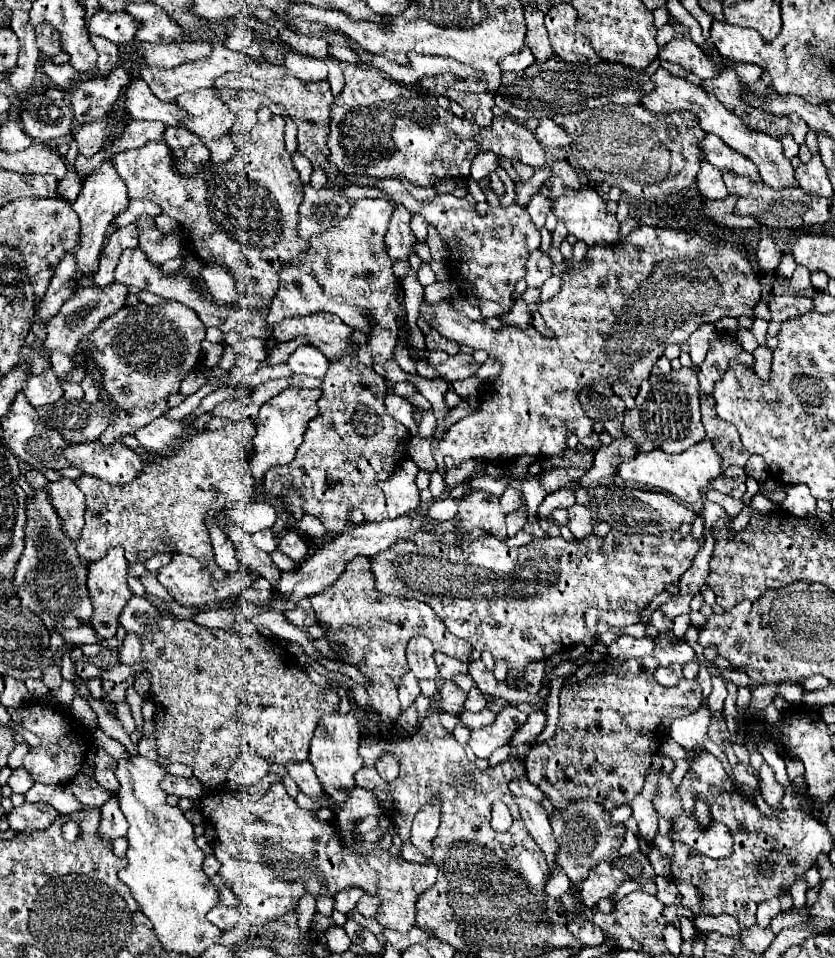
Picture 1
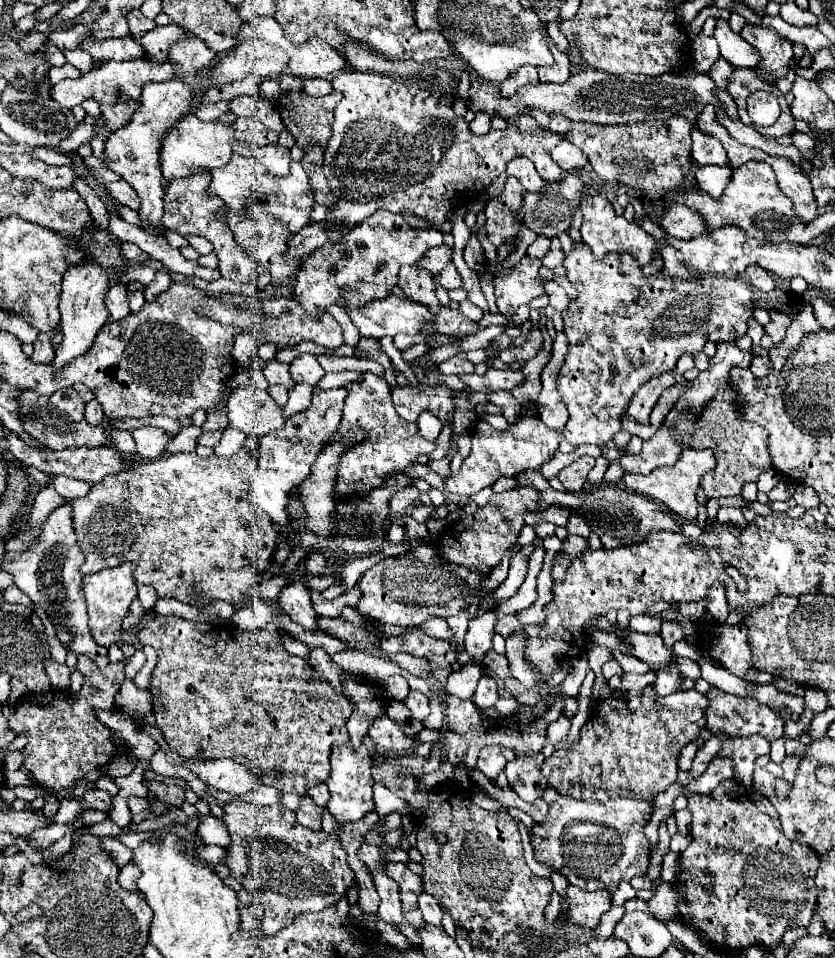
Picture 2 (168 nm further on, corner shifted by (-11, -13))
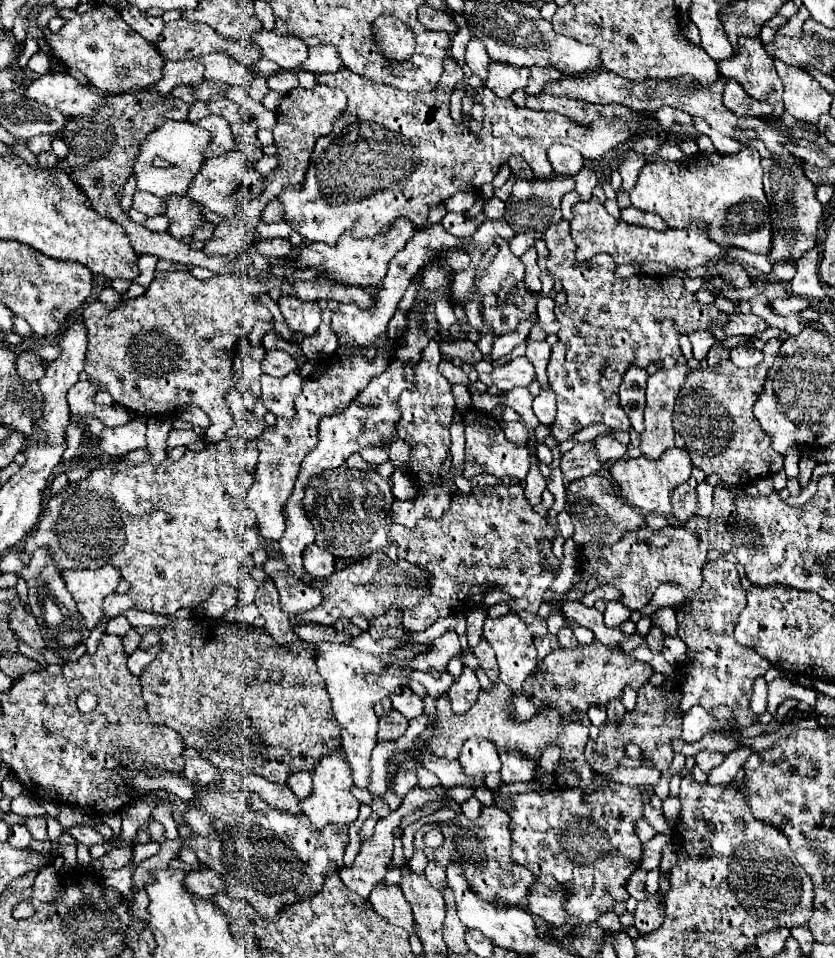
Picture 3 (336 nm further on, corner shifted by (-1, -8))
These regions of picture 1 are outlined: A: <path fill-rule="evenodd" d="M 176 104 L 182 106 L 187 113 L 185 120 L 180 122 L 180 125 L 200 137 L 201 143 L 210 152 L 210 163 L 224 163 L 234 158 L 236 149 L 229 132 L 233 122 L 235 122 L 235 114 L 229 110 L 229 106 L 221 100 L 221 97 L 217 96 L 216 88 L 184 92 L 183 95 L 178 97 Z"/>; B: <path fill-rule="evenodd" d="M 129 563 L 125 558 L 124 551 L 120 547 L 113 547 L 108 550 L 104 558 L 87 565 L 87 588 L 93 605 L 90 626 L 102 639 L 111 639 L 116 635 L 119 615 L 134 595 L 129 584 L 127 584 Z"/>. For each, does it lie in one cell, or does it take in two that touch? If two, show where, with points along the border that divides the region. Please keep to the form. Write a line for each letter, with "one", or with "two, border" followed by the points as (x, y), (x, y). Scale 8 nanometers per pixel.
A: two, border (228, 133), (223, 134), (219, 138), (200, 137)
B: one

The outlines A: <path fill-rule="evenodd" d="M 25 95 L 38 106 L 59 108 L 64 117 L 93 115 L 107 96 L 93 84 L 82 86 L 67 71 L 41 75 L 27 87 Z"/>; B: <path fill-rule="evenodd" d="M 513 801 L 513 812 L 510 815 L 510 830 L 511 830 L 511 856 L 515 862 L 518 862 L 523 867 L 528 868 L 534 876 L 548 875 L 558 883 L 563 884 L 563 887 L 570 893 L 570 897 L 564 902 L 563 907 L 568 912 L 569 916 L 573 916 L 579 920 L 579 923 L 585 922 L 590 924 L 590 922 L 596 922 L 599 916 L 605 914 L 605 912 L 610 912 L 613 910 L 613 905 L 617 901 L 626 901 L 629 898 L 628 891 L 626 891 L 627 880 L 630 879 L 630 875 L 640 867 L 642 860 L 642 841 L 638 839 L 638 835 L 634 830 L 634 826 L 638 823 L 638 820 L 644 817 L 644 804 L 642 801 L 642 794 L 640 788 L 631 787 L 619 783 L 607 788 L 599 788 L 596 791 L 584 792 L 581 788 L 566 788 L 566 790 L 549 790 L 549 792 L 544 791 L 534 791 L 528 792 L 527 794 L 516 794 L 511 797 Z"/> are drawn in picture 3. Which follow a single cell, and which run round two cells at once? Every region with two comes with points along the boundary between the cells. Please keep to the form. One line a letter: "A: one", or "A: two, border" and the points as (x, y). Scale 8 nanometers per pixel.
A: one
B: one

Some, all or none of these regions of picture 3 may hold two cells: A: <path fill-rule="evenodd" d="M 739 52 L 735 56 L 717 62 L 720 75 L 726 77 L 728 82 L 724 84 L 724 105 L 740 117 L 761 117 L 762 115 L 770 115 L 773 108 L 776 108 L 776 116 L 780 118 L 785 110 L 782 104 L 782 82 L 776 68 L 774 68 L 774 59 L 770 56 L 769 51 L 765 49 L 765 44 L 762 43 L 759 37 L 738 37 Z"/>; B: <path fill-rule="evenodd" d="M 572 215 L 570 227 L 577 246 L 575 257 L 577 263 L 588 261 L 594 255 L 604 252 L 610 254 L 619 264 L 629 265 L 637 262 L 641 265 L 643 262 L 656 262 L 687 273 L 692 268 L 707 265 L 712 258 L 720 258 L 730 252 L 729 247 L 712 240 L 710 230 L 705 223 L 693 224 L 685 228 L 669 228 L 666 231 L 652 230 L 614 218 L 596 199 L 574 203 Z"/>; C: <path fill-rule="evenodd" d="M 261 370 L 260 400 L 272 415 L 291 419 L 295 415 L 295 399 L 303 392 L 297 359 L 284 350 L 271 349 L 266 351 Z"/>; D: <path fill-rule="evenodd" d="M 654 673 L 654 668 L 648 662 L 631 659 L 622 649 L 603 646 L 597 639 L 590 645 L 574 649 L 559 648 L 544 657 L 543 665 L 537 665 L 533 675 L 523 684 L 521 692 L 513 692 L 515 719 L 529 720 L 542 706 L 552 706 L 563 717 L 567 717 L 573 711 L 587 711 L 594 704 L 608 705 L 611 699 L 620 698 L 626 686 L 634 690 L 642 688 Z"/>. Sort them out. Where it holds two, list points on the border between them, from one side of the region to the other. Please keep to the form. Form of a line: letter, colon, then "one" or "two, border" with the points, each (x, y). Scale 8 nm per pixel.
A: two, border (727, 78), (731, 77), (735, 80), (756, 100), (767, 101), (773, 107)
B: one
C: two, border (298, 372), (290, 371), (279, 377), (263, 373)
D: one

